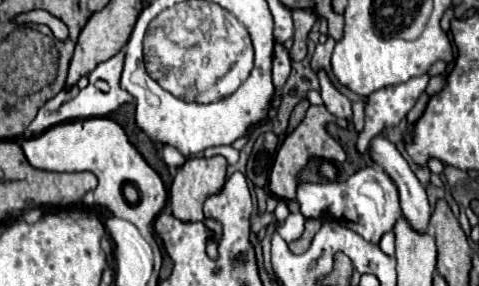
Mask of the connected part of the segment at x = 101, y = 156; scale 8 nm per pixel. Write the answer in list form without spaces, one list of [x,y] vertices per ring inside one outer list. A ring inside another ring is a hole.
[[[85,118],[85,120],[75,120],[75,122],[63,122],[57,126],[51,126],[39,136],[25,138],[21,140],[21,148],[33,168],[39,170],[53,170],[53,172],[81,172],[89,170],[97,176],[99,184],[93,191],[95,202],[99,206],[109,208],[117,218],[133,222],[141,236],[151,244],[155,256],[157,256],[157,266],[161,266],[161,250],[155,240],[155,230],[153,222],[160,214],[168,201],[168,191],[163,186],[163,180],[159,174],[147,164],[147,160],[137,152],[137,148],[127,140],[125,130],[111,118]],[[123,182],[133,182],[139,190],[139,202],[129,204],[123,198],[121,186]]]

